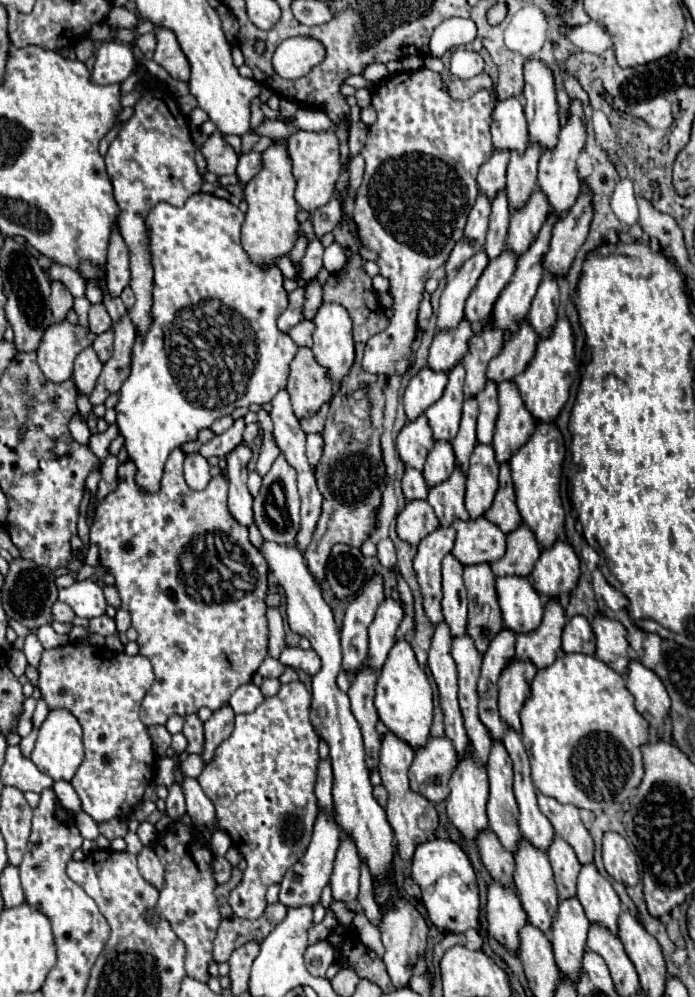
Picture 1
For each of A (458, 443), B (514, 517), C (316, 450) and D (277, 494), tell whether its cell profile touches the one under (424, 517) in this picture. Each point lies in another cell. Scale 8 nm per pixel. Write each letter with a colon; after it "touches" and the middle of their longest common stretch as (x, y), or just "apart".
A: apart
B: apart
C: apart
D: apart

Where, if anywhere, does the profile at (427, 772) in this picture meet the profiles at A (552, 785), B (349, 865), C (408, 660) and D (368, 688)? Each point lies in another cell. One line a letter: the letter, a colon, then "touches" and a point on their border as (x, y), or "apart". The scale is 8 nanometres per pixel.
A: apart
B: apart
C: touches (423, 745)
D: apart

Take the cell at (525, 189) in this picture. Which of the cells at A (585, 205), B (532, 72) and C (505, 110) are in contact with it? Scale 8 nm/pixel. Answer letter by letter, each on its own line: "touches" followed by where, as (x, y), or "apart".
A: apart
B: touches (538, 143)
C: touches (519, 151)

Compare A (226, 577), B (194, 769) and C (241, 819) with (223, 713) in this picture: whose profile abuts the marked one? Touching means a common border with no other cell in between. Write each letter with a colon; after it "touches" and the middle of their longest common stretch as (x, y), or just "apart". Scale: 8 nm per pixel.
A: touches (220, 707)
B: touches (202, 758)
C: touches (223, 739)

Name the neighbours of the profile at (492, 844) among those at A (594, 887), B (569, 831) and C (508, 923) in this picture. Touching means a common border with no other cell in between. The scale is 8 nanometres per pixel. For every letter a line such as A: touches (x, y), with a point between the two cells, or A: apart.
A: apart
B: apart
C: touches (503, 883)

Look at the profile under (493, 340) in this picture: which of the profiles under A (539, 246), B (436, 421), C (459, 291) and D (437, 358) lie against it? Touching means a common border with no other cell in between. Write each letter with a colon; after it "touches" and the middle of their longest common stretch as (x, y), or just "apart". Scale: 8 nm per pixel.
A: touches (496, 326)
B: touches (463, 380)
C: apart
D: touches (467, 347)

